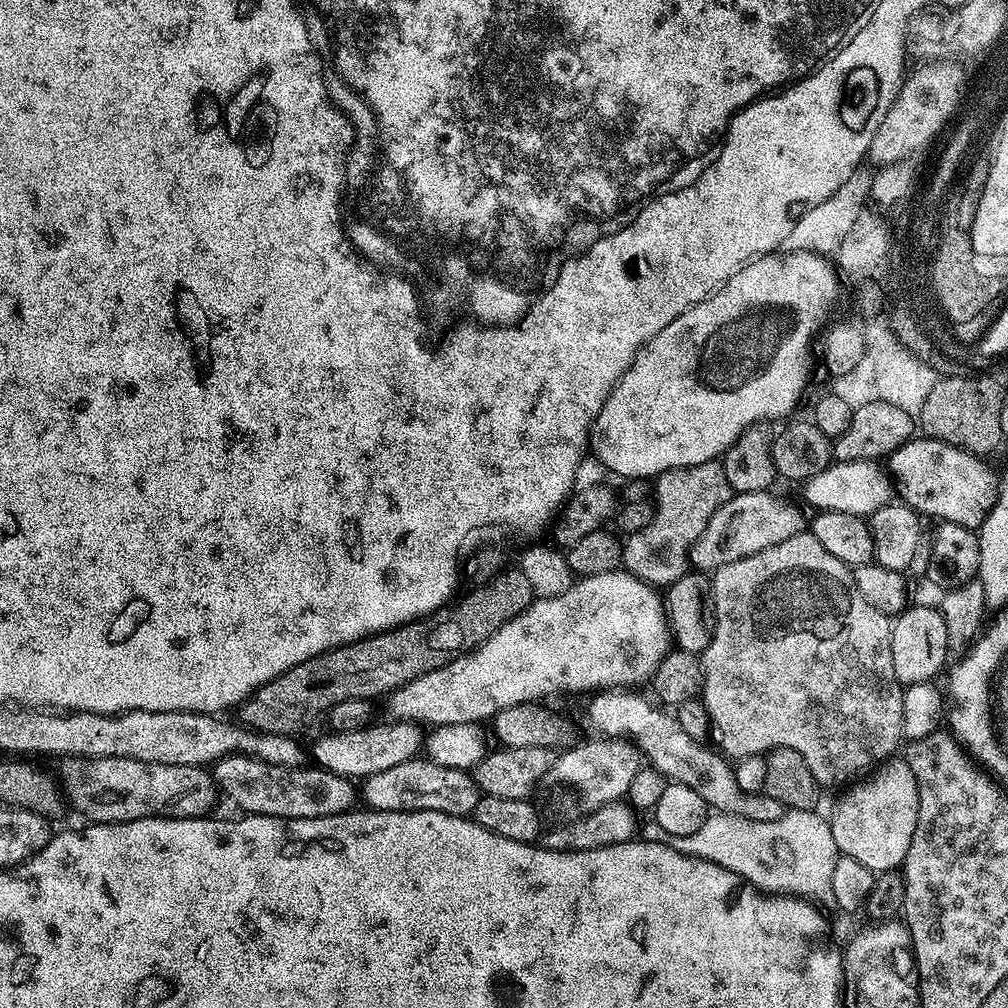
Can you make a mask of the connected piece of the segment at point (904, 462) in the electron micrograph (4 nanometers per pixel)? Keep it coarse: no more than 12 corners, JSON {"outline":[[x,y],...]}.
{"outline":[[926,435],[886,460],[908,488],[908,452],[948,451],[932,488],[935,519],[979,529],[1000,492],[974,452]]}

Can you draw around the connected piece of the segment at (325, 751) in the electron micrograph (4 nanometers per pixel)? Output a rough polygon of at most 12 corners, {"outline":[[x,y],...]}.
{"outline":[[373,723],[329,731],[317,765],[367,778],[417,759],[421,725]]}

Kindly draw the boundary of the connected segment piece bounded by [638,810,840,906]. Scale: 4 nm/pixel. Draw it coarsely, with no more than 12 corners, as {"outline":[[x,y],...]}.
{"outline":[[819,811],[780,821],[710,814],[689,836],[639,839],[712,848],[759,888],[832,904],[832,825]]}

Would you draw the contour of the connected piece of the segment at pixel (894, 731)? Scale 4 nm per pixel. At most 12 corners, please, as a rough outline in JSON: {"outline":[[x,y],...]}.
{"outline":[[805,530],[716,569],[710,740],[821,789],[904,740],[893,621]]}

